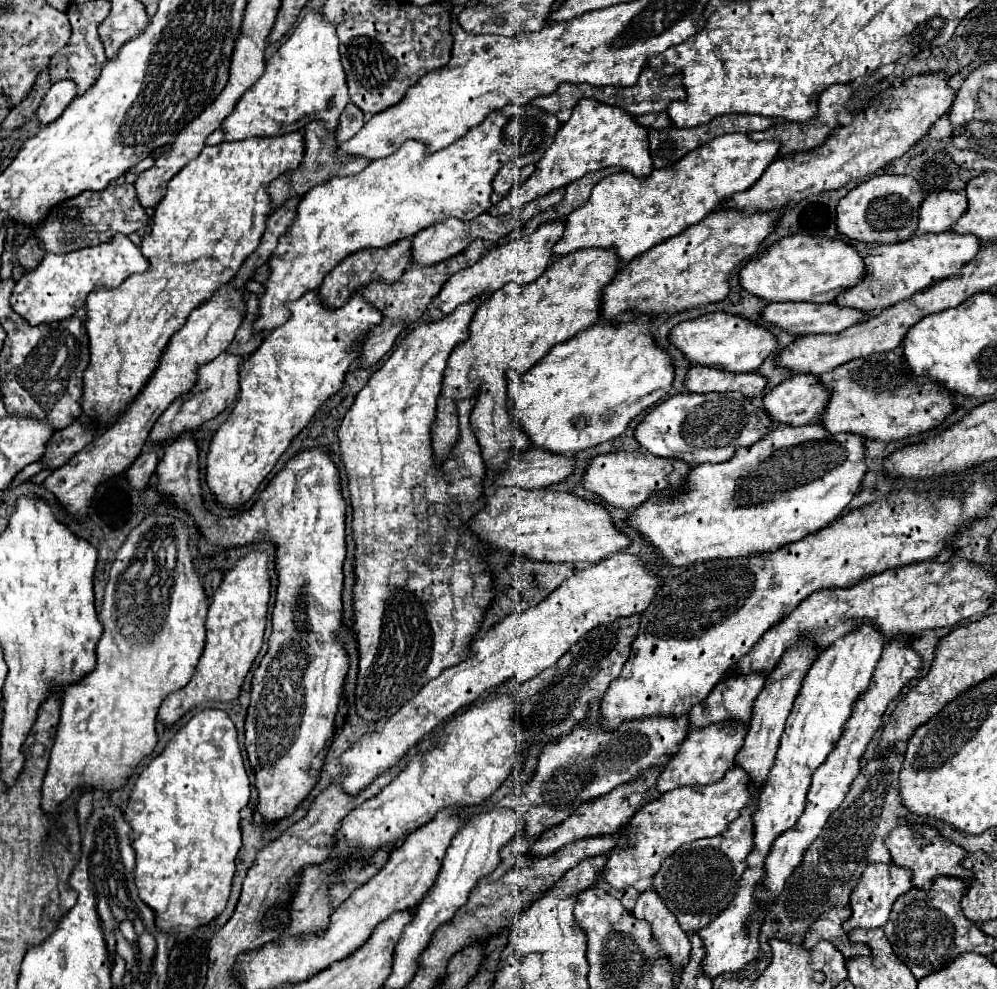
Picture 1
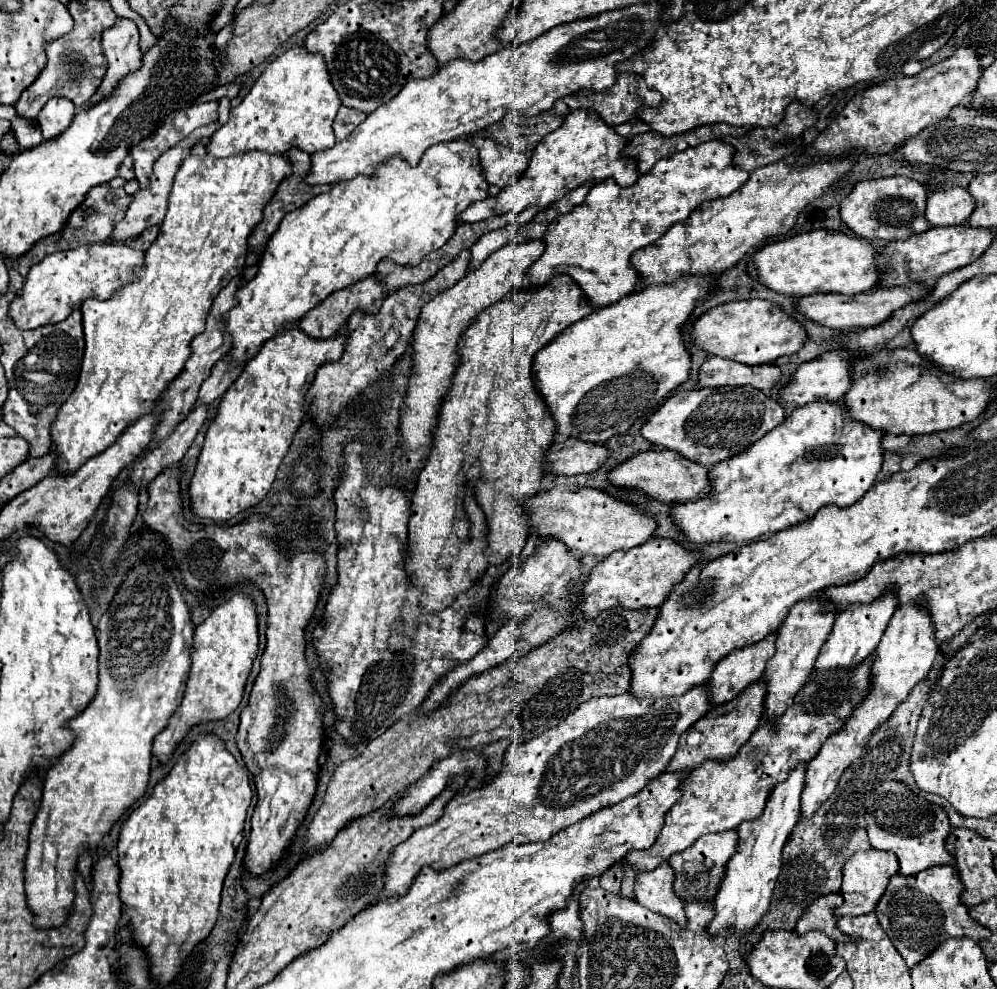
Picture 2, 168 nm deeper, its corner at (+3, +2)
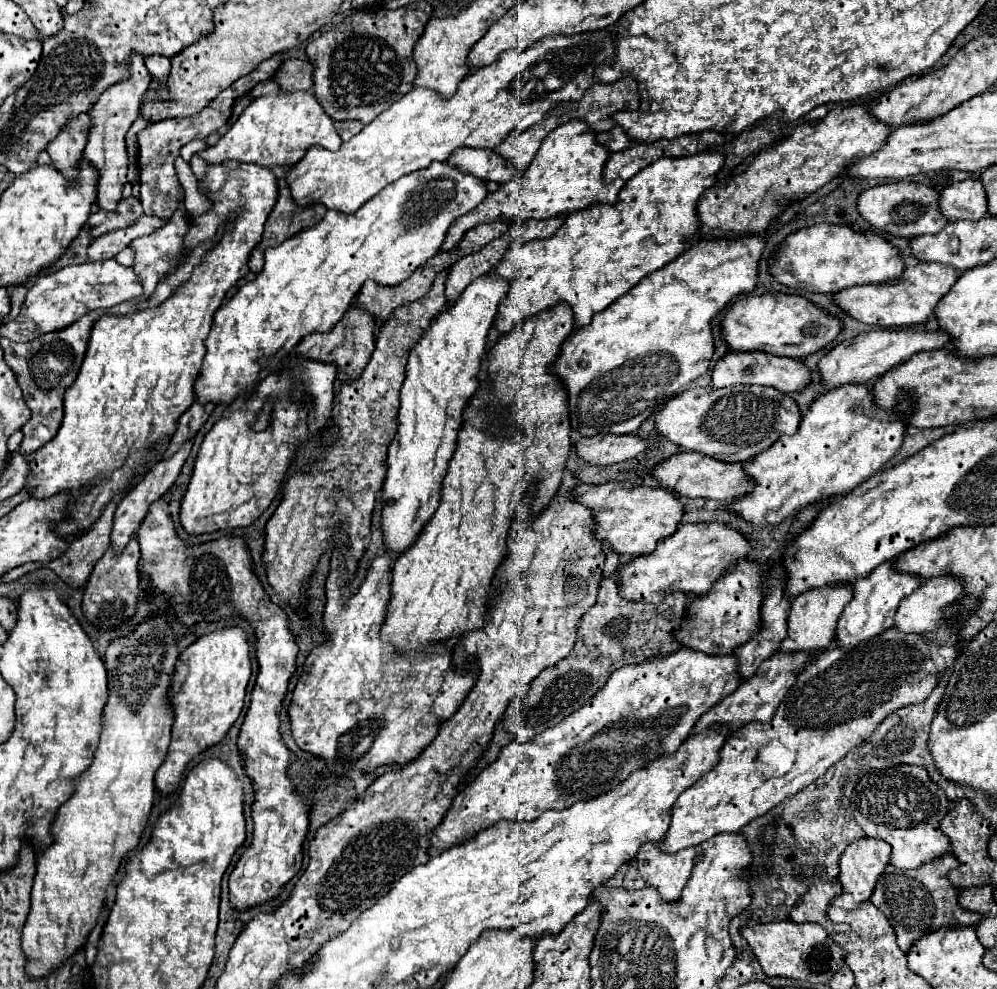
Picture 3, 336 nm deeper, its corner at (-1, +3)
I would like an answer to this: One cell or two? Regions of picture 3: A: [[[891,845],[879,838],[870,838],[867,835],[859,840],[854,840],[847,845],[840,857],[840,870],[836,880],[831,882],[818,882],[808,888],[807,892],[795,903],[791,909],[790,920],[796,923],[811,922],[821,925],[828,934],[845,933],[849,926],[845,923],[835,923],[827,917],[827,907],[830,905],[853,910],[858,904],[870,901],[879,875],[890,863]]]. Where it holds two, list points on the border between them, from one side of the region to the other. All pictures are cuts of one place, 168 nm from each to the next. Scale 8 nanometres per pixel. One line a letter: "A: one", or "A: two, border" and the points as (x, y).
A: two, border (837, 878), (841, 890), (830, 902), (831, 904)

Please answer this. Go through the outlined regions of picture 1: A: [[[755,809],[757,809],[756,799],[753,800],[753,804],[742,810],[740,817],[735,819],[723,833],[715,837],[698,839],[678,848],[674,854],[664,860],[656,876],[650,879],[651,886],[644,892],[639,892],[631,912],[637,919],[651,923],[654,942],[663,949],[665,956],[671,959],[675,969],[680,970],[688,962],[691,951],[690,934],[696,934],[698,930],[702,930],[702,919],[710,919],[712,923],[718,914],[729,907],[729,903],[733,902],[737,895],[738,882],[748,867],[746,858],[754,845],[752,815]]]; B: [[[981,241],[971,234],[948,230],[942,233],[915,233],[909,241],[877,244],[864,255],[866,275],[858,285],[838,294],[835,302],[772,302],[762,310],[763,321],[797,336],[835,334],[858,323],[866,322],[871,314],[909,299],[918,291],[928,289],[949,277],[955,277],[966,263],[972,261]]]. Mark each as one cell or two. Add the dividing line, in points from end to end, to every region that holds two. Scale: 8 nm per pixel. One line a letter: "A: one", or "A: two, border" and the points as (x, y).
A: two, border (651, 886), (673, 912), (678, 924), (689, 934)
B: two, border (835, 301), (839, 305), (852, 306), (855, 309), (867, 310), (871, 313)

